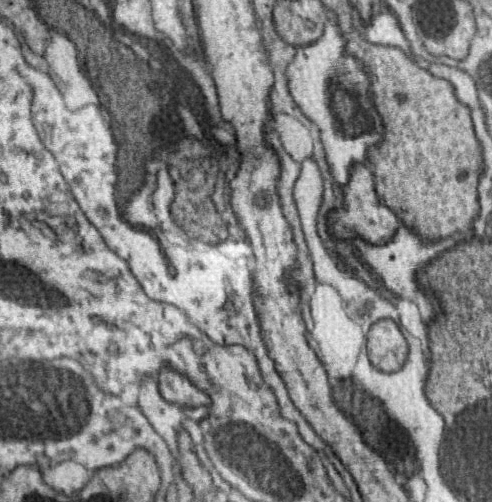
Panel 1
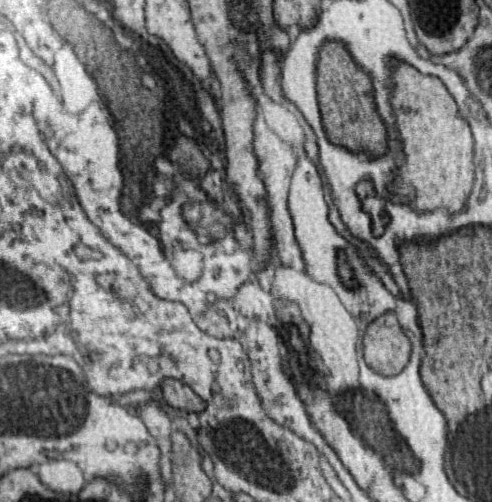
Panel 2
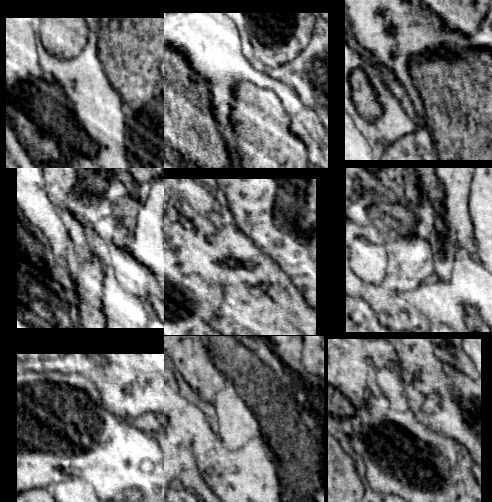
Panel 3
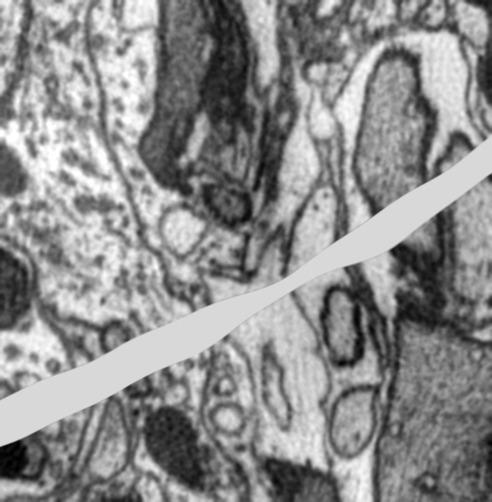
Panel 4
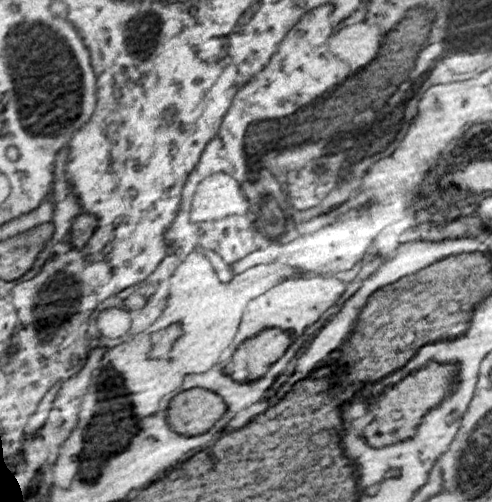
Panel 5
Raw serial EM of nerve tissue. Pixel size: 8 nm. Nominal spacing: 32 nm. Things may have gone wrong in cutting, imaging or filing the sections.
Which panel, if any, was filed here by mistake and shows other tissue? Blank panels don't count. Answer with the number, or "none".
none

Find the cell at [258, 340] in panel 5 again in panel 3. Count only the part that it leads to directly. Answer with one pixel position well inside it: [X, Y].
[366, 103]

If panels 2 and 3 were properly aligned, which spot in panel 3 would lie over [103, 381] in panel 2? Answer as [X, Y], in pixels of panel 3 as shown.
[119, 400]

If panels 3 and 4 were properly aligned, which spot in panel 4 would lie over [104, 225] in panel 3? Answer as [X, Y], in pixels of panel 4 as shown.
[317, 67]

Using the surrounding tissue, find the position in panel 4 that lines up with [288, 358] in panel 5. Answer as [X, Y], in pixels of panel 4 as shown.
[366, 306]

